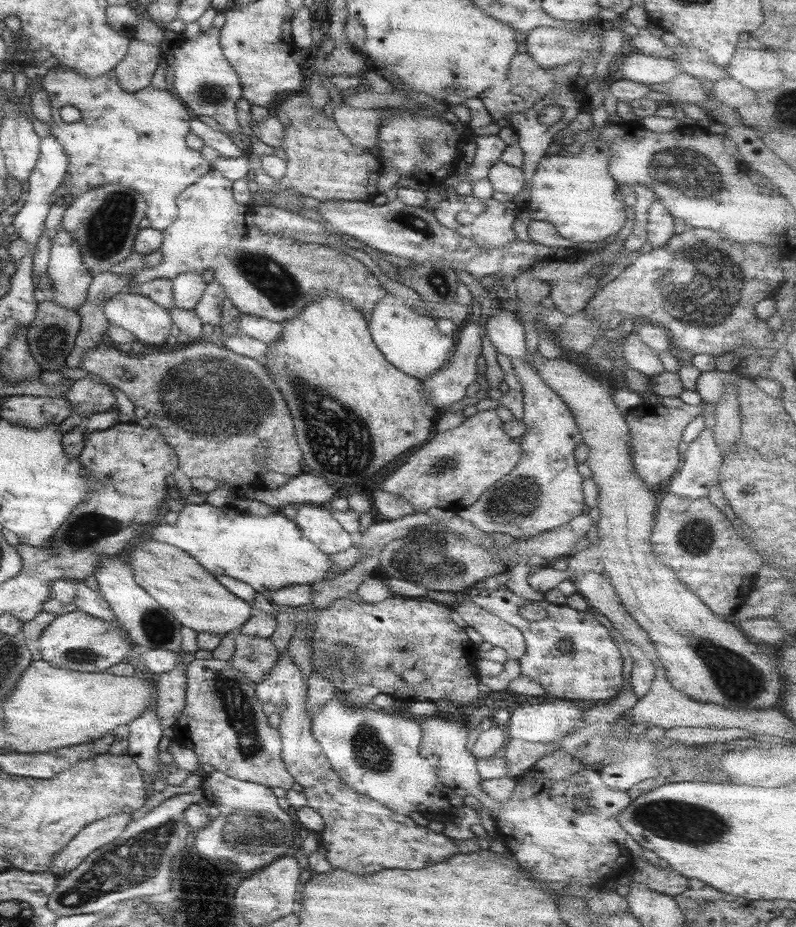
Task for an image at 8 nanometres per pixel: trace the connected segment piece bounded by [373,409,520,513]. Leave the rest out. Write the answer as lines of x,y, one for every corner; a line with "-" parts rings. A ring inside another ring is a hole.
477,411
459,426
438,432
429,442
410,451
405,463
373,487
405,499
414,506
413,513
428,508
460,509
473,504
486,488
505,476
519,457
519,445
503,432
496,412

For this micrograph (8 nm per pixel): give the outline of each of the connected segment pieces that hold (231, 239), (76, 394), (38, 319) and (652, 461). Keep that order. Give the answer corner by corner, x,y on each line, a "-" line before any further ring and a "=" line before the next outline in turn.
211,169
203,174
203,176
200,176
193,184
183,188
183,190
175,197
175,219
173,222
171,222
169,227
166,227
163,229
163,231
161,231
162,241
158,247
158,249
161,251
161,258
159,259
159,262
154,267
144,268
143,270
133,274
133,277
126,282
122,290
127,290
127,286
135,285
135,283
149,282
155,278
172,279
174,276
181,273
194,272
201,274
203,270
211,270
213,278
221,285
225,298
229,298
231,304
233,304
233,306
235,306
235,308
242,315
257,316
271,322
282,323
285,320
291,320
294,316
298,316
298,314
304,310
307,304
309,304
312,300
317,300
322,294
334,292
336,296
346,300
351,306
354,306
361,313
361,316
363,316
363,320
367,321
375,304
377,304
379,300
383,298
383,295
386,294
386,290
381,286
380,281
373,276
373,273
369,272
369,270
364,267
361,262
353,259
349,255
345,255
345,253
335,250
335,248
325,248
325,245
320,245
317,243
302,244
296,241
287,240
285,237
265,235
261,233
261,231
259,231
259,229
257,229
253,223
253,209
247,205
239,205
233,200
233,196
231,195
231,183
232,182
230,180
223,178
223,175
220,172
=
97,375
71,381
62,397
70,402
70,414
90,417
97,412
113,409
114,394
=
50,300
39,302
33,322
26,327
25,336
29,354
39,365
39,371
59,372
65,357
73,348
73,340
79,332
79,317
76,312
65,310
=
641,402
623,414
628,432
632,471
645,486
660,489
671,478
679,464
677,444
679,444
681,432
695,416
703,415
704,410
703,402
700,405
678,403
677,408

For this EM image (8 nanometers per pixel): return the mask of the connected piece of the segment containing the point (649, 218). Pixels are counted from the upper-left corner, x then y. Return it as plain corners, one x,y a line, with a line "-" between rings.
659,199
651,201
646,212
645,242
650,244
652,249
665,246
674,234
673,219

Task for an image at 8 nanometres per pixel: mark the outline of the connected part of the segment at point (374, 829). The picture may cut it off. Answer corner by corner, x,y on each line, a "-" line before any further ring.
287,650
279,653
275,666
267,672
265,678
254,683
254,692
261,706
271,704
274,708
281,708
280,723
276,728
280,736
280,757
285,770
301,786
306,805
322,818
320,845
325,848
324,859
332,868
363,876
383,868
425,868
427,862
443,862
458,853
457,842
444,832
434,833
426,826
417,825
408,816
405,818
391,812
376,800
355,792
340,781
312,737
311,717
305,711
306,683

